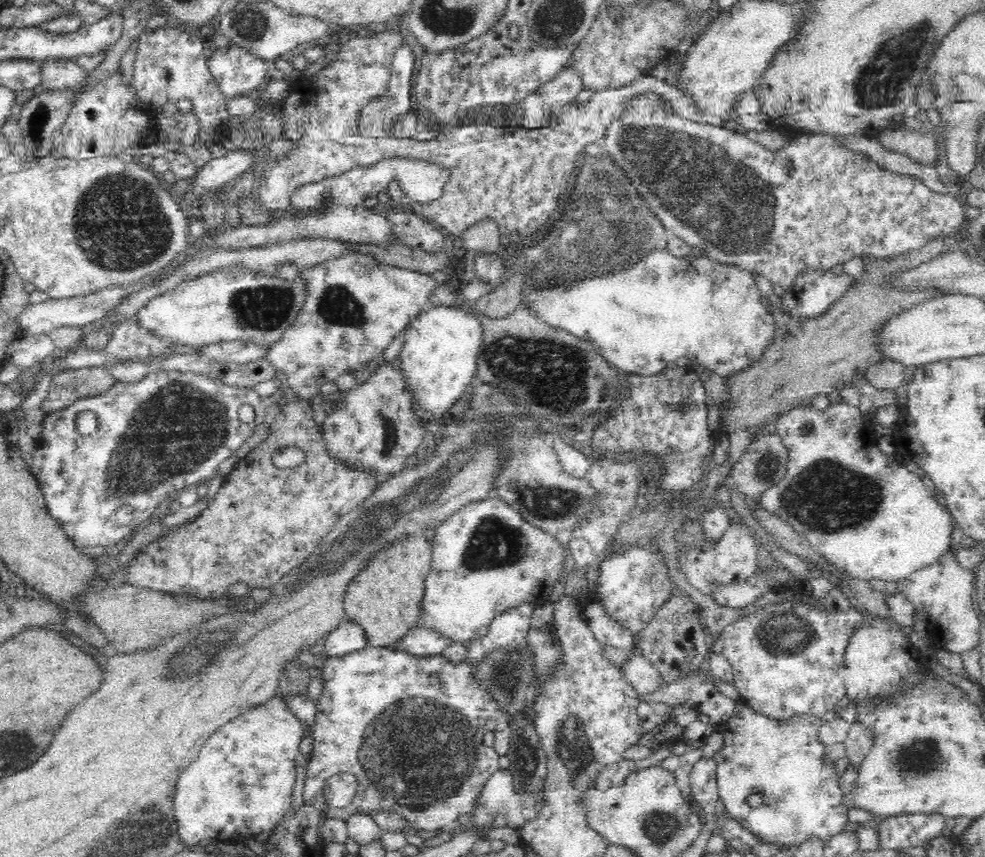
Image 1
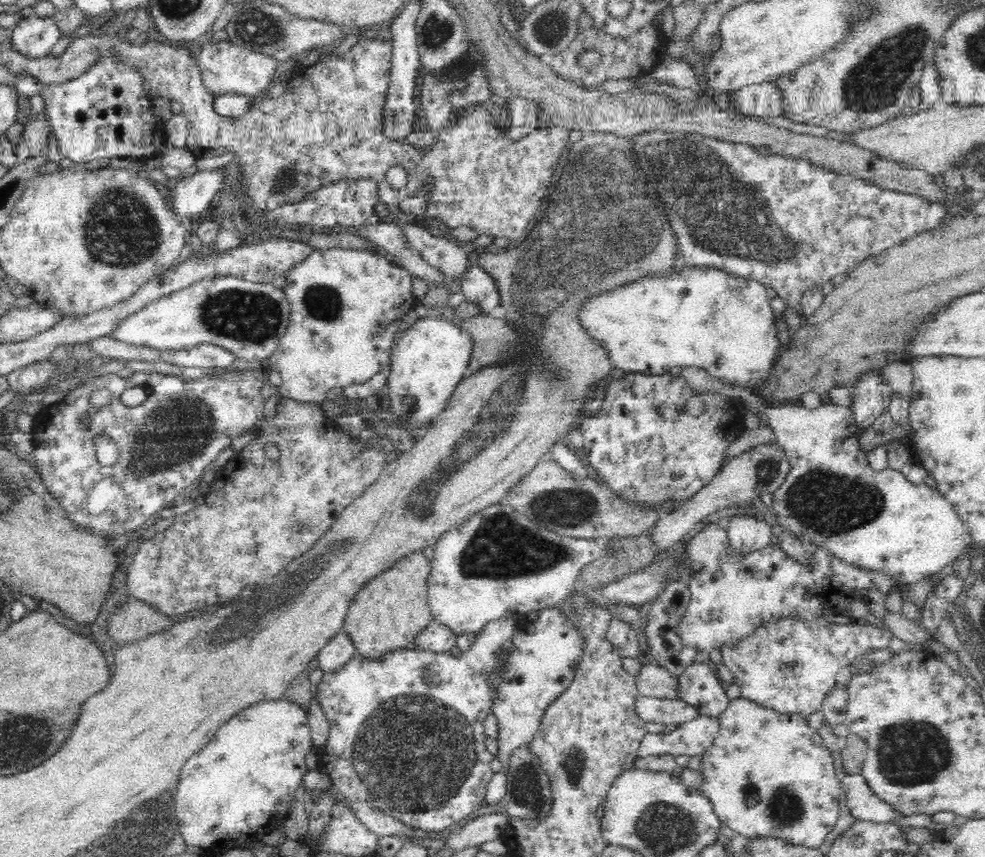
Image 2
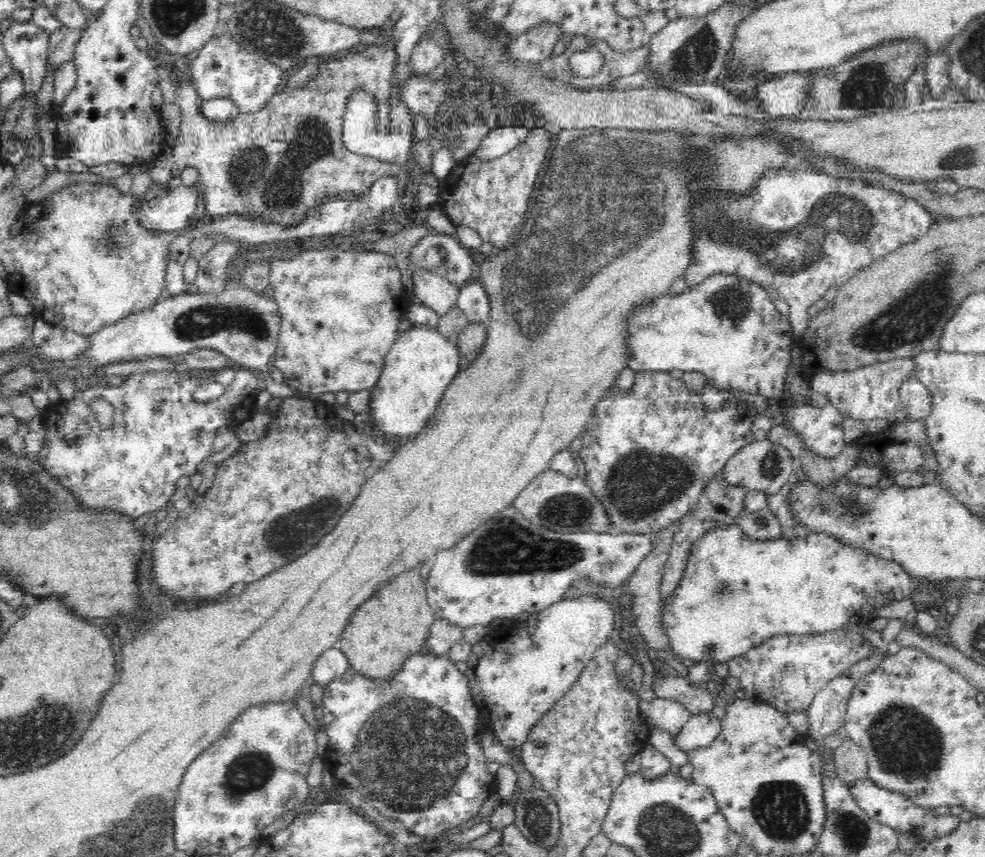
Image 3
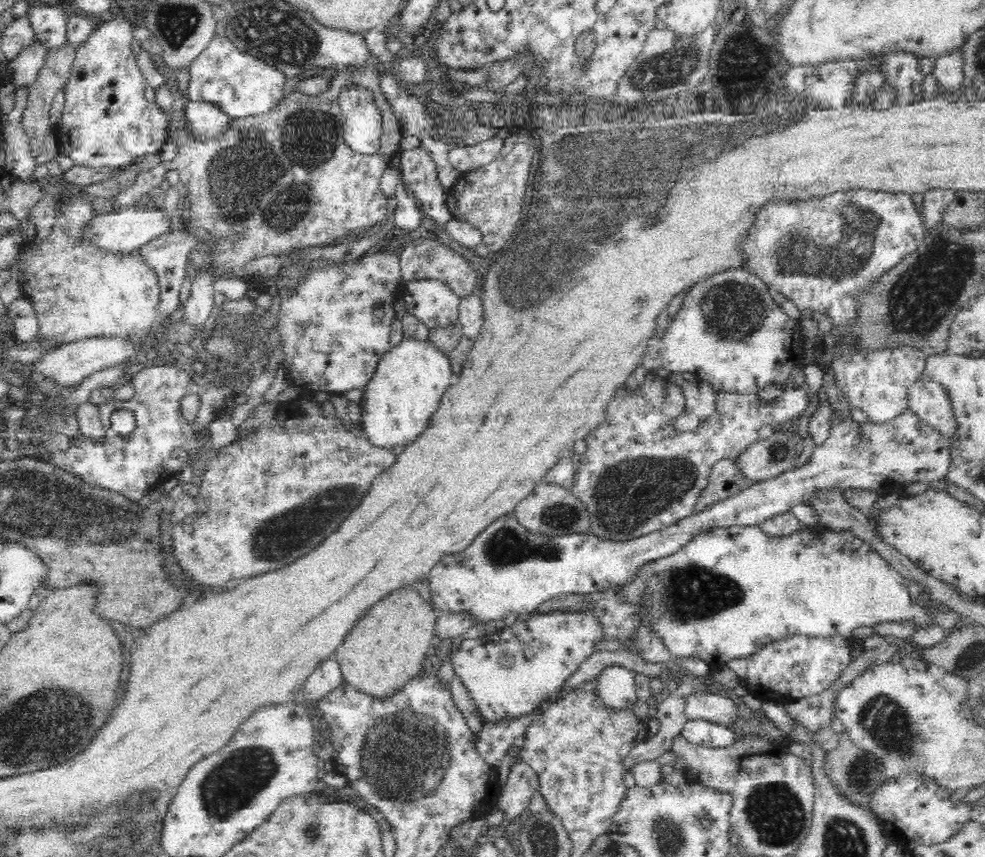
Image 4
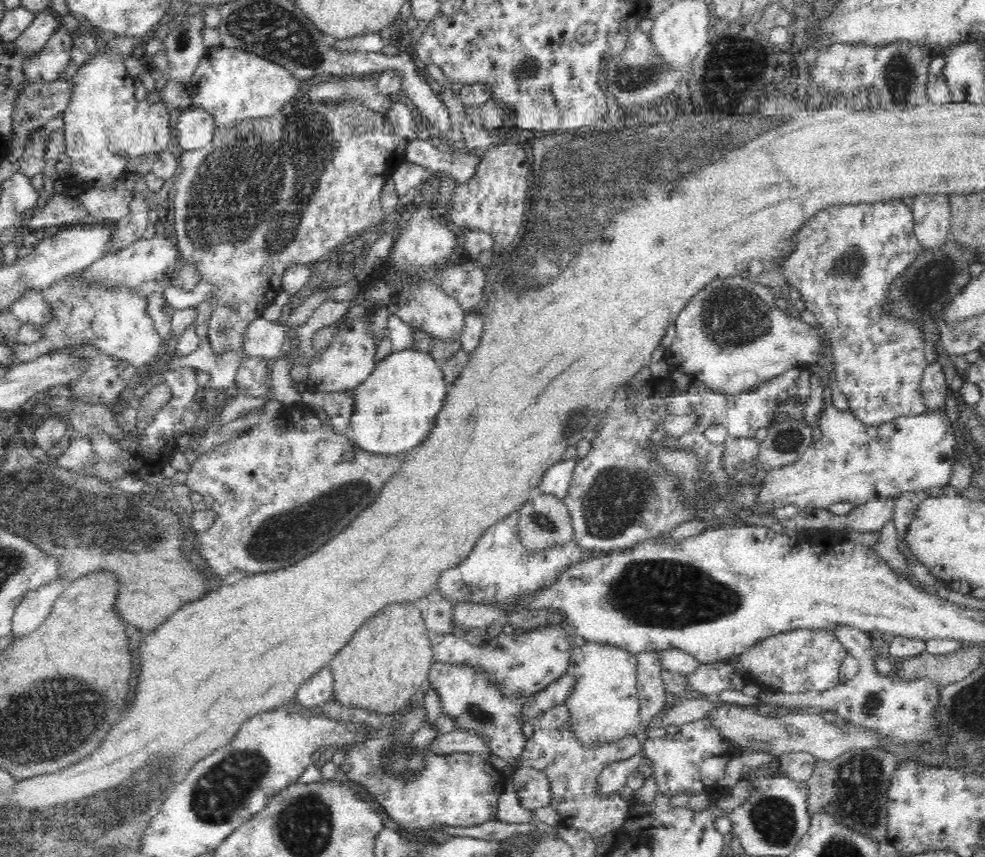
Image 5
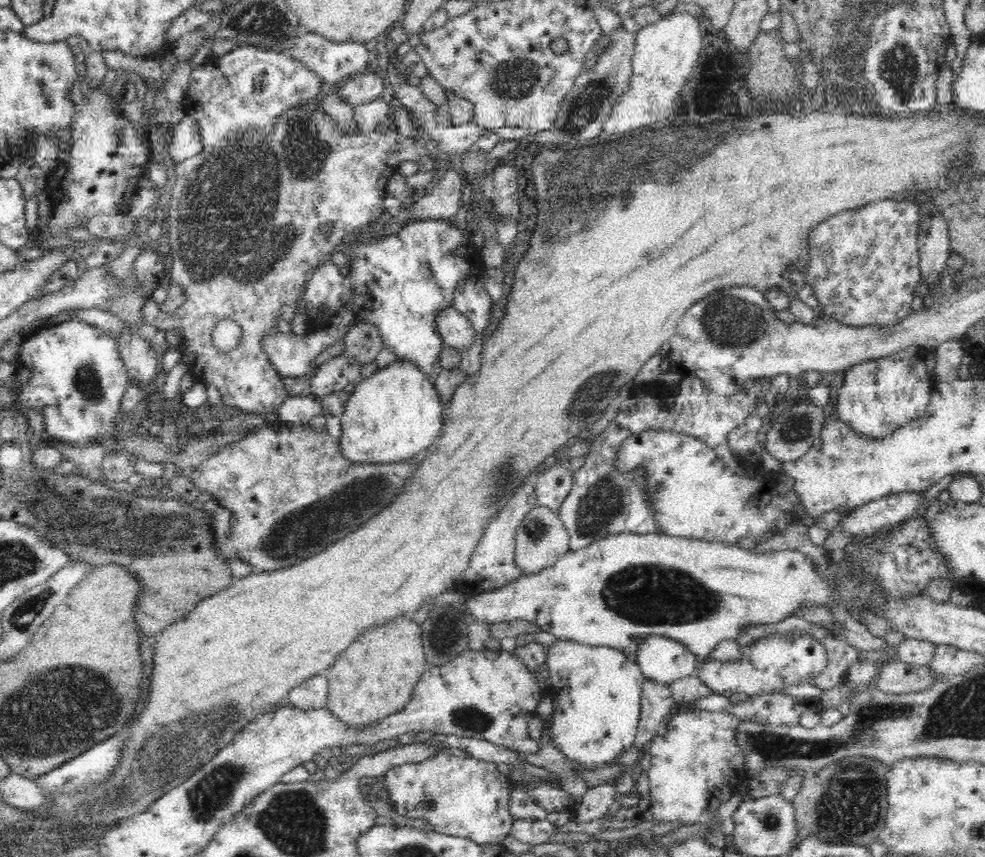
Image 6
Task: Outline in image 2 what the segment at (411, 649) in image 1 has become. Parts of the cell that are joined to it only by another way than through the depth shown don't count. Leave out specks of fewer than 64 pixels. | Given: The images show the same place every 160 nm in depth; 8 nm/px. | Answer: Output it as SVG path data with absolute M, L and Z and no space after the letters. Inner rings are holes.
M432 620L414 637L411 648L433 653L449 653L457 646L456 638L457 635L450 629Z

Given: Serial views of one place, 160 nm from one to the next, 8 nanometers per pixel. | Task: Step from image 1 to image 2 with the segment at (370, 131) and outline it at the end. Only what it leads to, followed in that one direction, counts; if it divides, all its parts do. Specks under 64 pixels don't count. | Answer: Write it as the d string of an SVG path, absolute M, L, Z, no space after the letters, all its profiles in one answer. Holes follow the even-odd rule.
M419 2L408 4L398 14L398 20L390 24L392 38L391 69L389 78L389 90L386 95L383 108L383 134L388 139L404 141L403 138L412 132L412 123L417 114L417 106L414 103L414 90L416 78L421 60L417 47L417 32L415 26L420 11Z

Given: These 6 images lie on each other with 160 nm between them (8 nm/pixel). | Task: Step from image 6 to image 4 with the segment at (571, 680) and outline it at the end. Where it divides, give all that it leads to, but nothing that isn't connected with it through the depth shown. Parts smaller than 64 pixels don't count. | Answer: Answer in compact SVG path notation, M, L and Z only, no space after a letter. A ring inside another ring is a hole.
M621 665L604 668L598 676L598 695L601 700L615 710L634 708L634 704L639 701L635 683L636 673Z

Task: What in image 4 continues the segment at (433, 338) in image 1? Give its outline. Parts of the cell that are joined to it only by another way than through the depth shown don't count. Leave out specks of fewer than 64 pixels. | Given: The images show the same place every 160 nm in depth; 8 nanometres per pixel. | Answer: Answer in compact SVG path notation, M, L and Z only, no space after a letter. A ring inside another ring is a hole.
M404 338L391 349L388 349L380 359L376 374L364 388L364 396L360 402L362 409L362 424L368 439L375 446L401 449L411 444L428 428L432 415L436 412L446 389L454 384L452 363L449 353L438 349L429 339Z

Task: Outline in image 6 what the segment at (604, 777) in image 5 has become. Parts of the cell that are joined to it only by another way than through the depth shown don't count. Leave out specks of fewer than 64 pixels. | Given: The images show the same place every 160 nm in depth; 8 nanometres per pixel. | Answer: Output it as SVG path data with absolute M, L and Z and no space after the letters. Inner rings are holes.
M612 780L592 786L583 794L583 801L578 810L571 815L571 820L581 823L600 818L616 802L618 793Z

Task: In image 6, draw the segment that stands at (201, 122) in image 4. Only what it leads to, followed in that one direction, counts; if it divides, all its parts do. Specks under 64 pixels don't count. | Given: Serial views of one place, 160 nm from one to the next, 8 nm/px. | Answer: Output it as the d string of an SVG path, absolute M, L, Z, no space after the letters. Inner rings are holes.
M184 114L178 124L173 126L173 140L168 148L170 156L178 162L202 152L202 129L198 119Z

